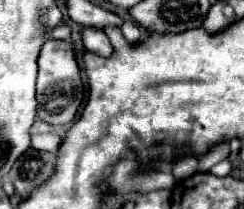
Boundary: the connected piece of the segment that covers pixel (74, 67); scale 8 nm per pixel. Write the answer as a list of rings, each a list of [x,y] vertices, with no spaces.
[[[50,38],[40,52],[38,58],[38,82],[36,82],[36,100],[38,100],[38,116],[52,126],[72,124],[76,120],[78,108],[84,102],[84,86],[80,78],[80,66],[76,62],[76,52],[70,40],[54,40]]]

